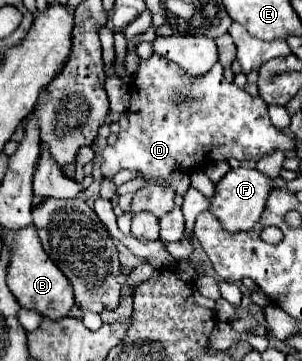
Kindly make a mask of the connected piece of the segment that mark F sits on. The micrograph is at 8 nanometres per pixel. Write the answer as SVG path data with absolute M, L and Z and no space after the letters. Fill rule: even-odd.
M238 167L238 169L230 169L220 183L216 185L216 193L210 199L210 211L216 215L216 219L228 227L228 231L244 231L244 229L252 229L258 219L262 217L264 209L266 209L266 201L270 197L272 191L272 179L268 175L264 175L258 169L248 169L248 167Z

